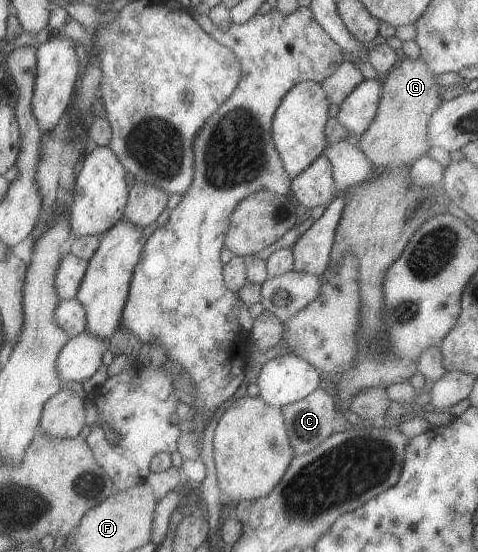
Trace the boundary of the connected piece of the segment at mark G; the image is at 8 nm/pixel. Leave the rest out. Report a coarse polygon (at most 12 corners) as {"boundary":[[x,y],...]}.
{"boundary":[[422,58],[383,77],[357,143],[376,170],[428,154],[442,86]]}

